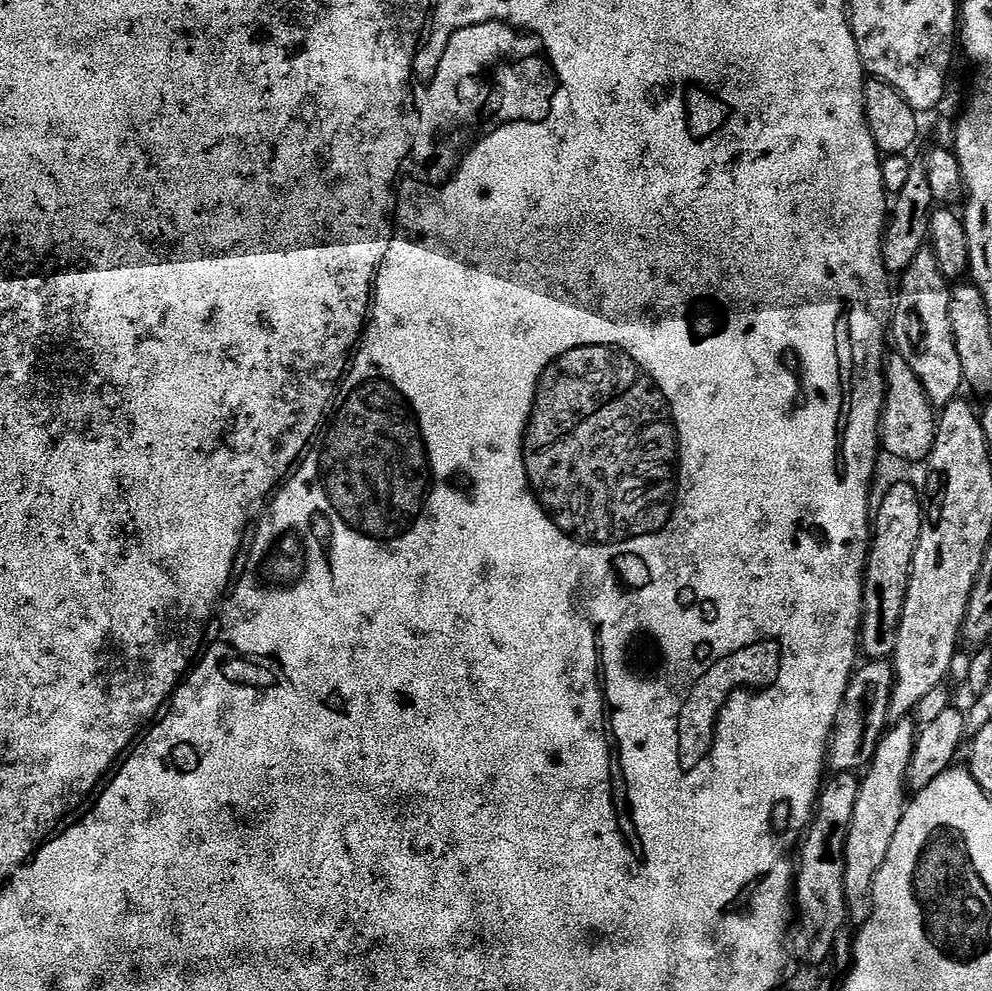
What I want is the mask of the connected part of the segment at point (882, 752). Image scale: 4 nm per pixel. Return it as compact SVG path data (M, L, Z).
M911 719L895 721L880 737L876 753L872 755L872 763L863 773L856 791L853 814L845 838L844 890L849 917L853 921L856 919L857 925L860 926L872 915L871 895L874 878L878 870L882 870L882 862L886 862L886 854L890 851L890 842L894 842L894 834L898 834L898 822L902 822L902 814L906 807L904 792L909 791L908 771L917 735L917 725Z

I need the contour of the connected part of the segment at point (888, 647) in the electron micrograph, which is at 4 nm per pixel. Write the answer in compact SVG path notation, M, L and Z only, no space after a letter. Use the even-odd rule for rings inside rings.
M896 484L881 500L879 497L878 507L874 512L874 531L868 553L868 566L864 570L864 623L860 625L860 647L868 660L888 660L895 651L908 579L912 573L912 559L918 546L924 513L922 504L920 508L920 496L912 484Z

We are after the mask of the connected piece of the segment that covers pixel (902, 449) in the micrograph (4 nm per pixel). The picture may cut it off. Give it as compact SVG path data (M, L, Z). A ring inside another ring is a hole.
M898 354L887 357L884 365L884 415L880 417L880 439L883 451L900 460L927 461L936 442L937 409L928 400L922 382Z

